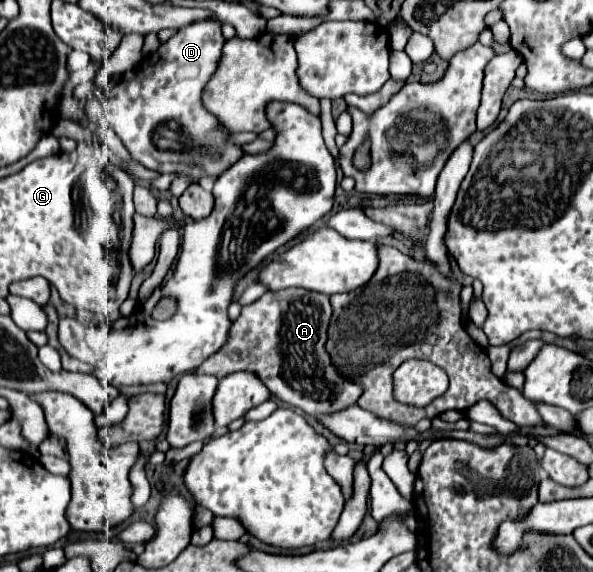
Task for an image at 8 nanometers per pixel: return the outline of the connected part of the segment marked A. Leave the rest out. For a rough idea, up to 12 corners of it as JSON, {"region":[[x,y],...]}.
{"region":[[285,288],[241,308],[197,372],[253,372],[309,416],[363,390],[325,352],[325,294]]}

